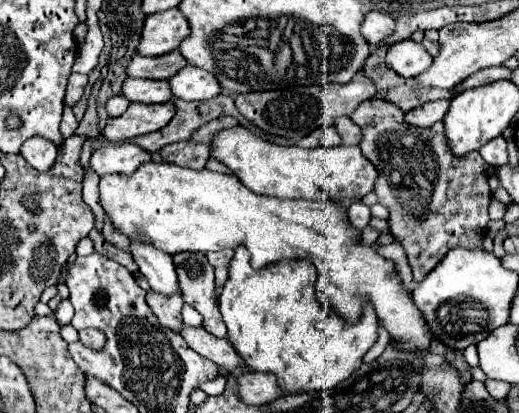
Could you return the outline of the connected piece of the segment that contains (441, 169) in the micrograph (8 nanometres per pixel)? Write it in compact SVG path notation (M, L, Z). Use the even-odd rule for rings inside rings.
M381 95L363 101L359 105L359 109L355 109L351 119L363 131L363 139L359 143L361 151L379 171L379 179L375 183L375 193L379 197L379 203L385 205L391 213L389 227L391 227L393 237L405 249L409 267L413 271L413 279L421 281L443 259L443 255L447 255L447 251L453 247L481 249L481 241L483 241L483 235L485 235L487 223L489 223L487 207L491 201L491 189L487 185L483 157L479 157L477 151L473 151L465 157L455 157L443 135L433 133L431 129L409 127L403 121L403 113L399 111L399 107L391 105ZM401 131L403 131L403 137L401 137L403 141L397 143Z

